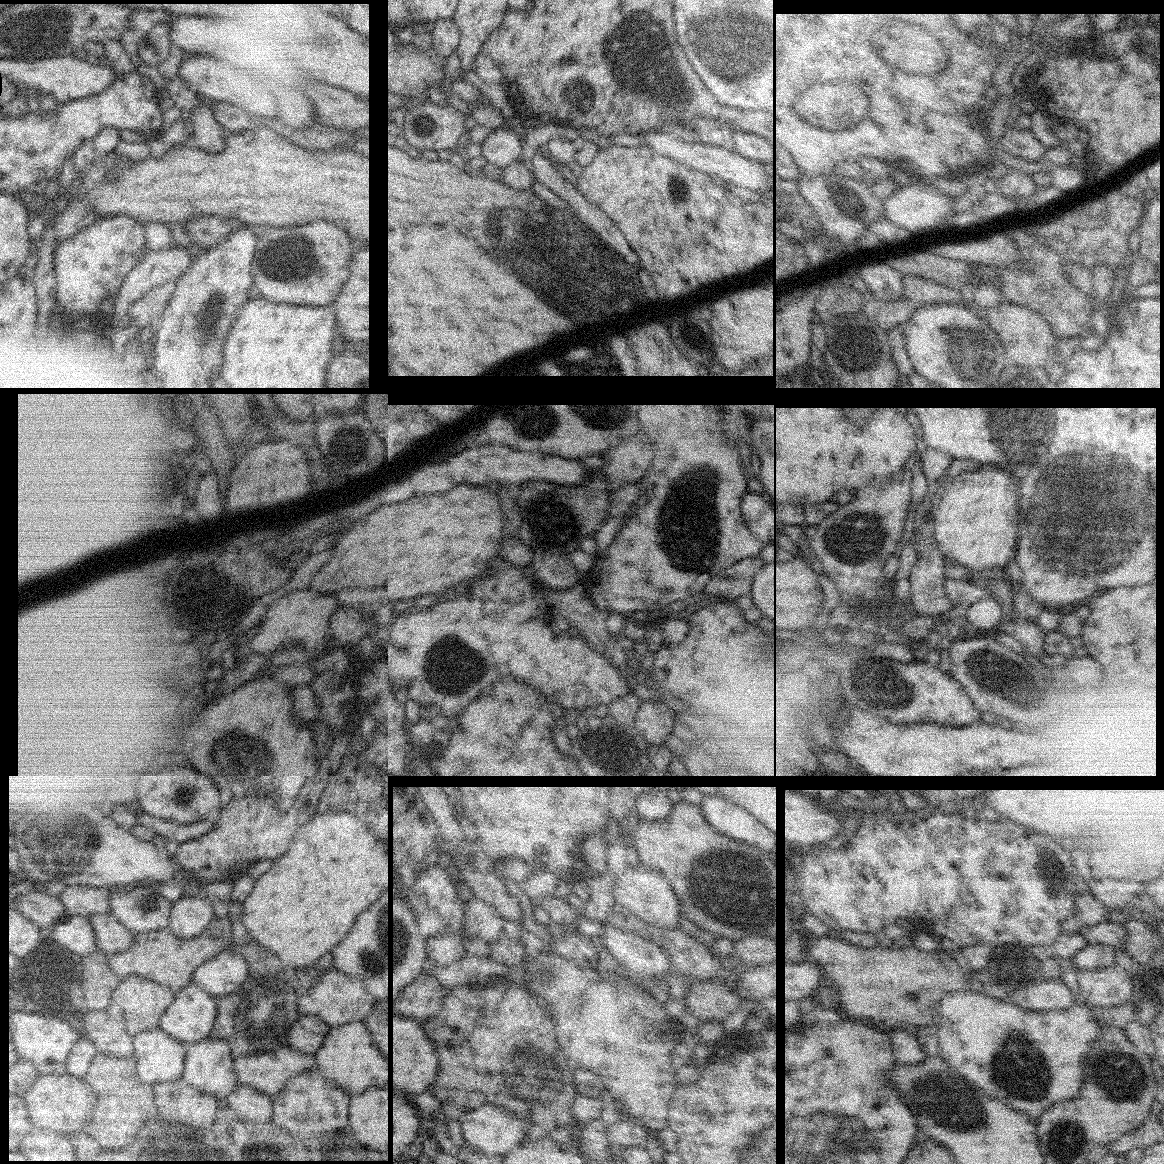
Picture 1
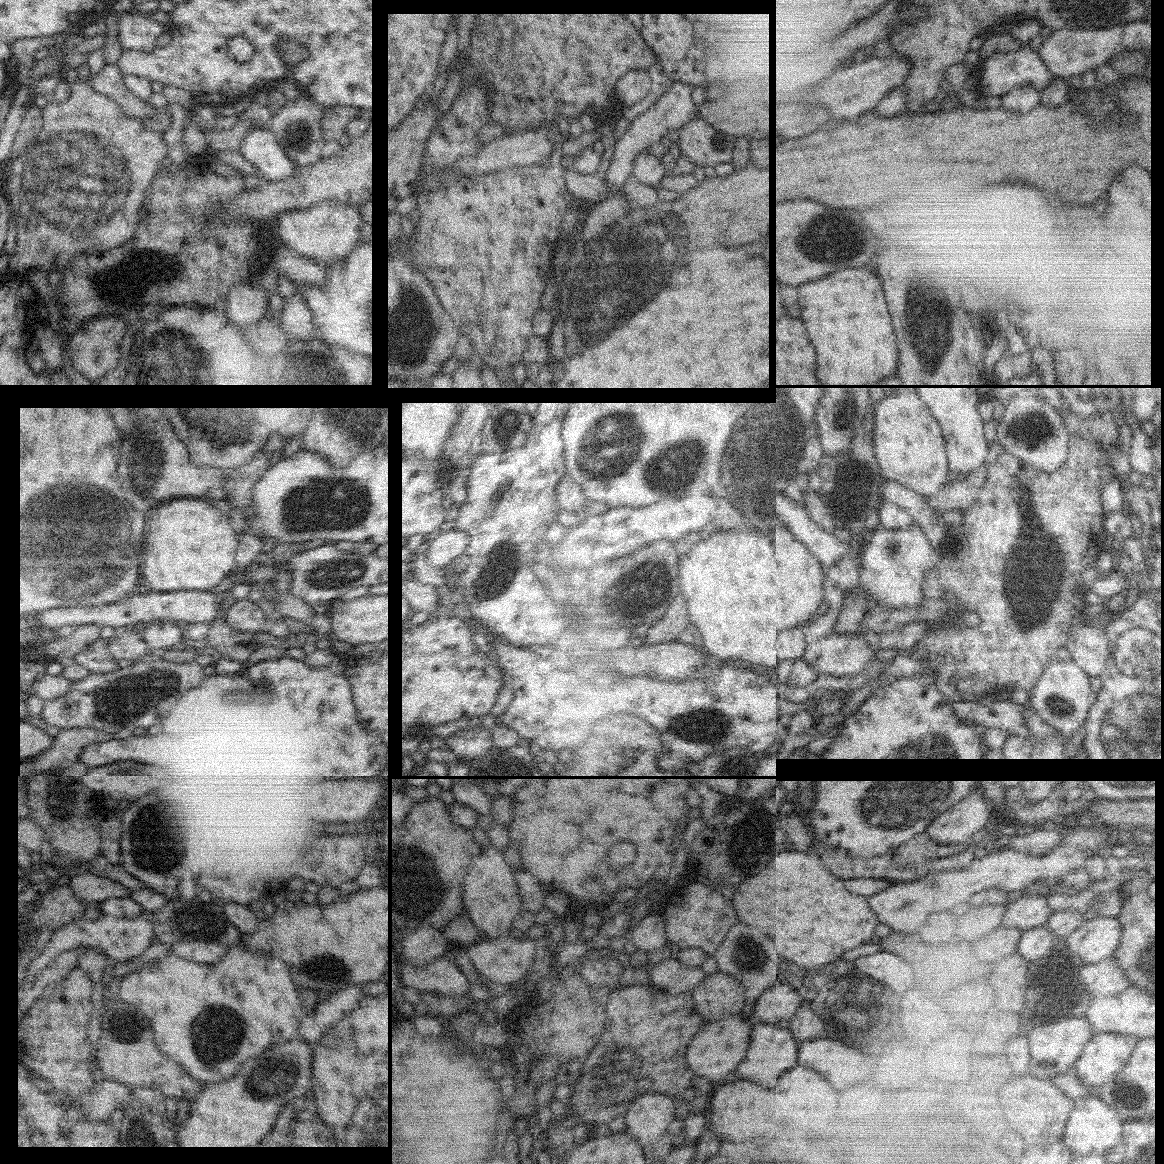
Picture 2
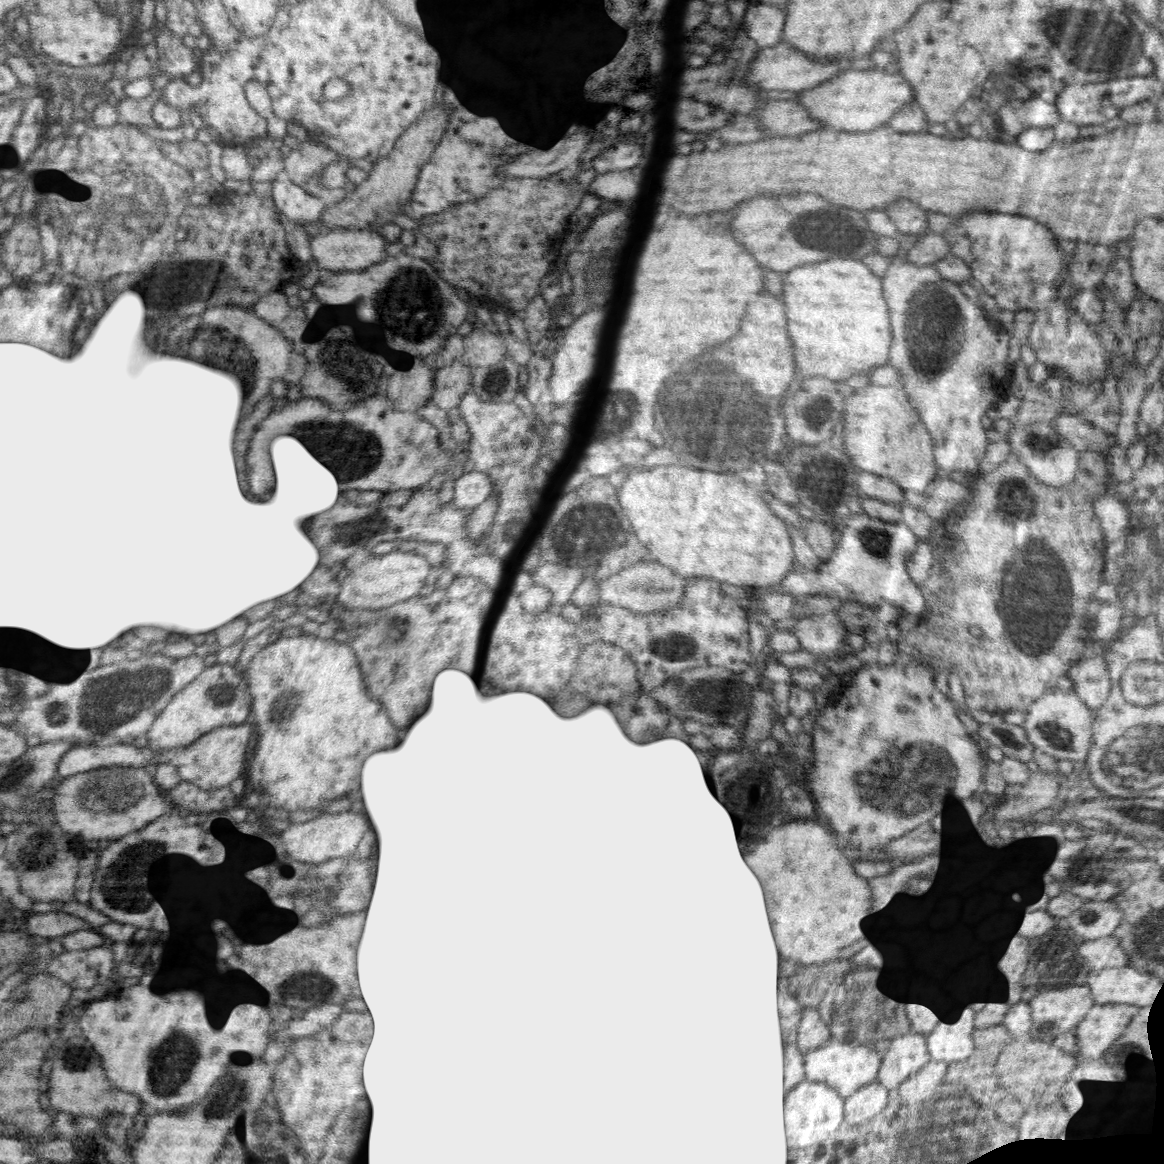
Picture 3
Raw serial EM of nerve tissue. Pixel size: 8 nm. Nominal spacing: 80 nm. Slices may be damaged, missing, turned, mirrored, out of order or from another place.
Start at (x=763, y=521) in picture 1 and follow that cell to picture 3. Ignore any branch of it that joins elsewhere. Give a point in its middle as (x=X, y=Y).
(x=473, y=489)

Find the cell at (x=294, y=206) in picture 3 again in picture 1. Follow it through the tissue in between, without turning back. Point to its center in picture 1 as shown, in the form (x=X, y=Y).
(x=921, y=205)

